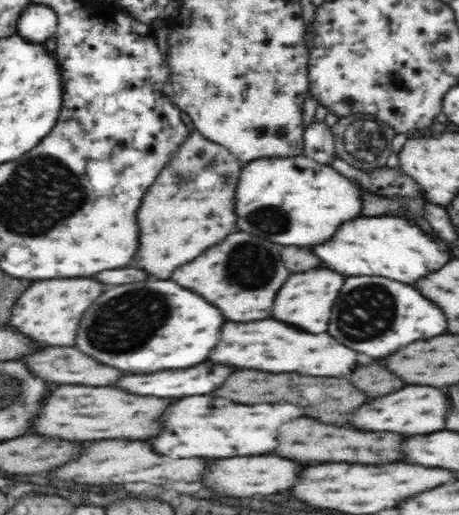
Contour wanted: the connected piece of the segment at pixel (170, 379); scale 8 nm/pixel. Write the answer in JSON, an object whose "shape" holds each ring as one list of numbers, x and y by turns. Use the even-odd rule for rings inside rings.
{"shape":[[200,363,196,367,180,369,180,371,160,371,152,375,128,375,120,381,122,389,128,389,130,393,138,395,156,395,156,397,188,397,188,395,210,395,228,379,228,371,234,371,232,367,224,367,222,363]]}

